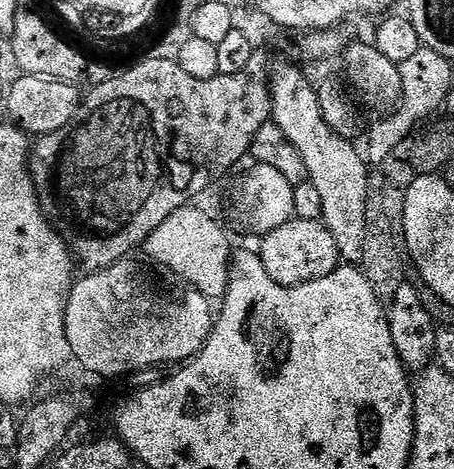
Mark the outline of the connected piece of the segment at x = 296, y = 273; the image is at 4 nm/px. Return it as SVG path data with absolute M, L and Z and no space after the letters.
M291 218L287 224L262 236L260 243L263 244L257 247L257 254L265 273L286 287L305 285L309 281L329 277L329 273L333 273L341 263L339 246L337 241L333 241L333 233L329 233L322 222L313 219Z

